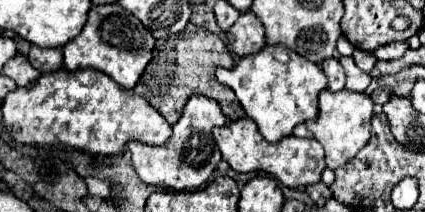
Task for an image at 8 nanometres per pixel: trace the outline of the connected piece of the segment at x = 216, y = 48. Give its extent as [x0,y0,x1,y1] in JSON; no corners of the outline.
[133,24,245,124]

